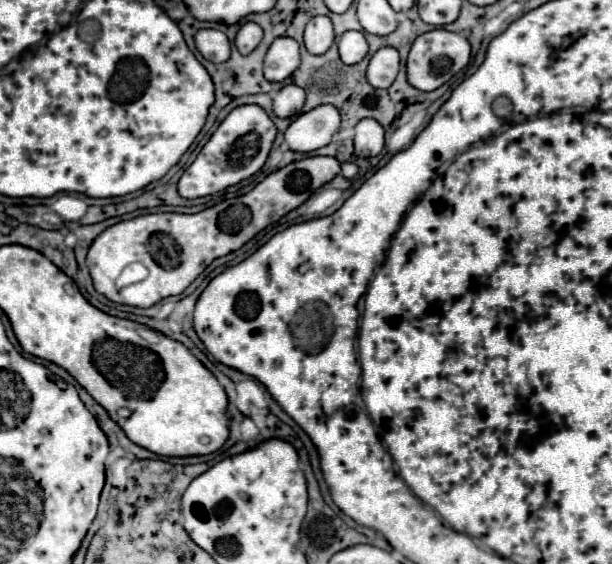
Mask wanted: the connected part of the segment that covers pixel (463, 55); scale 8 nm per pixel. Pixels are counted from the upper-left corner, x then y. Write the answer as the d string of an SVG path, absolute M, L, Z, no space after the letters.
M432 30L416 38L416 42L412 44L406 62L406 76L414 88L430 92L446 84L454 74L458 74L468 64L468 60L470 60L470 44L464 36L448 30Z

